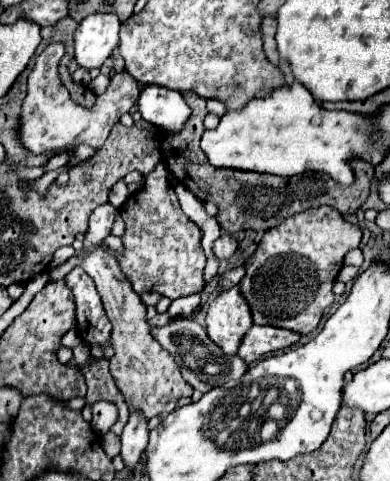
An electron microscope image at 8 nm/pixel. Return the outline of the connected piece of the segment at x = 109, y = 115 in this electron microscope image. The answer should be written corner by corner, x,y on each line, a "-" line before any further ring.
60,42
50,44
38,56
34,70
28,76
28,94
24,98
20,120
18,120
18,140
32,154
66,150
68,146
80,146
80,144
88,144
94,150
102,148
104,140
108,138
110,128
118,122
118,118
122,114
126,114
130,110
130,106
140,96
136,80
132,76
128,76
128,72
122,72
122,74
114,74
110,78
106,92
96,98
96,104
92,108
84,108
84,106
72,102
72,98
70,98
68,90
64,88
60,74
58,74
58,64
60,64
62,56
64,56
64,44
60,44

